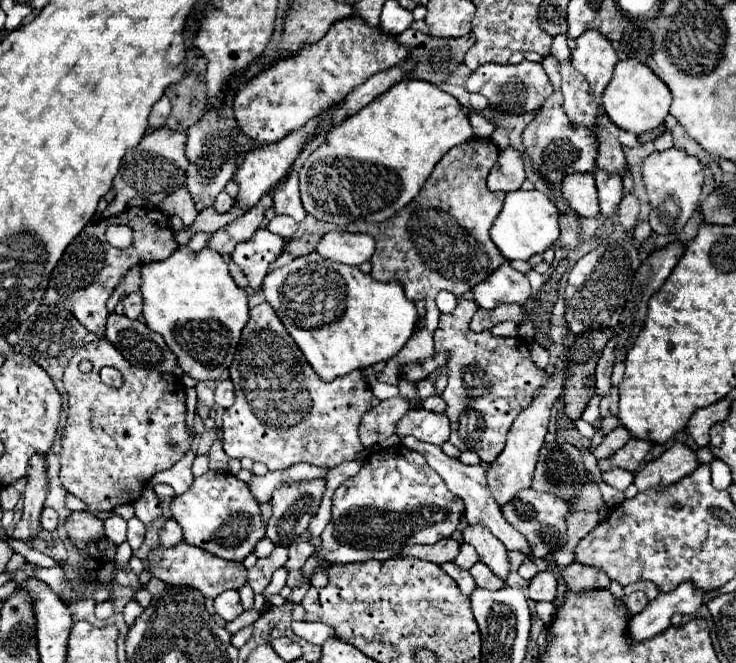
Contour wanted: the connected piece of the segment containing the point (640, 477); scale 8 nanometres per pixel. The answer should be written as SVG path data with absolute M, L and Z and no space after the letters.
M676 441L662 457L658 457L656 461L640 469L636 473L634 483L638 491L650 489L650 487L668 487L680 481L682 477L686 477L688 473L692 473L696 467L698 467L696 453L684 443Z

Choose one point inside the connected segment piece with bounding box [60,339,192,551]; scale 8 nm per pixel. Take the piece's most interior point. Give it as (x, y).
(116, 438)

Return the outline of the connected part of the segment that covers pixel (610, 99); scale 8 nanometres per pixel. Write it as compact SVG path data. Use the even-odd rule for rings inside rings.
M624 59L624 61L618 61L612 81L604 89L600 101L602 101L606 115L618 129L640 135L640 133L646 133L646 131L662 125L664 117L668 115L672 95L670 95L668 87L644 63L640 63L636 59Z

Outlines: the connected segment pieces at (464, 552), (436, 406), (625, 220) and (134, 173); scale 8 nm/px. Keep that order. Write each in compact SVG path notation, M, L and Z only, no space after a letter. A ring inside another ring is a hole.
M462 545L460 549L460 555L456 557L456 565L462 567L462 569L470 569L474 563L478 563L478 555L476 555L476 549L472 549L472 545Z
M430 395L430 397L424 399L420 405L422 405L424 409L428 409L428 411L434 411L434 413L444 413L444 411L446 411L446 403L444 403L444 399L442 399L440 395Z
M626 195L622 199L622 205L620 205L620 211L618 211L618 217L620 217L620 223L624 227L624 231L632 231L632 227L636 225L636 219L638 219L638 213L640 213L640 203L634 195Z
M160 127L156 131L146 133L136 147L126 151L126 155L120 163L120 171L114 179L116 199L102 215L104 217L120 215L120 211L126 211L126 201L136 195L158 205L166 195L184 187L186 167L188 167L188 159L184 155L184 145L186 145L186 133L170 131L168 127Z

